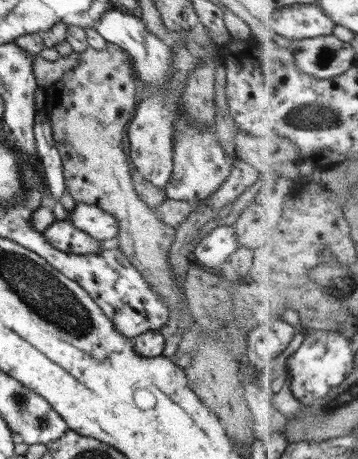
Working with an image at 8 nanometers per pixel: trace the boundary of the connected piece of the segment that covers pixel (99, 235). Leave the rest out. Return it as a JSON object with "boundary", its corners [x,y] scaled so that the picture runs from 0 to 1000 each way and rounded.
{"boundary":[[[209,444],[187,481],[198,486],[198,492],[240,505],[260,521],[307,532],[318,527],[327,508],[335,505],[318,471],[249,444]]]}

